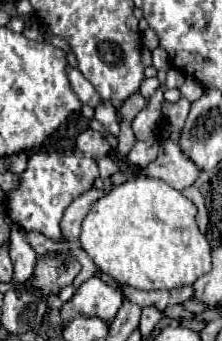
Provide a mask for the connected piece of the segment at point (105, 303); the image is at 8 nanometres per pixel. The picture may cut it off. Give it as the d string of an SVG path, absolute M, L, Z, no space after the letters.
M92 277L78 287L76 295L62 307L60 315L64 323L68 323L76 315L96 315L104 321L110 321L114 319L122 303L124 295L116 287L104 283L100 277Z

